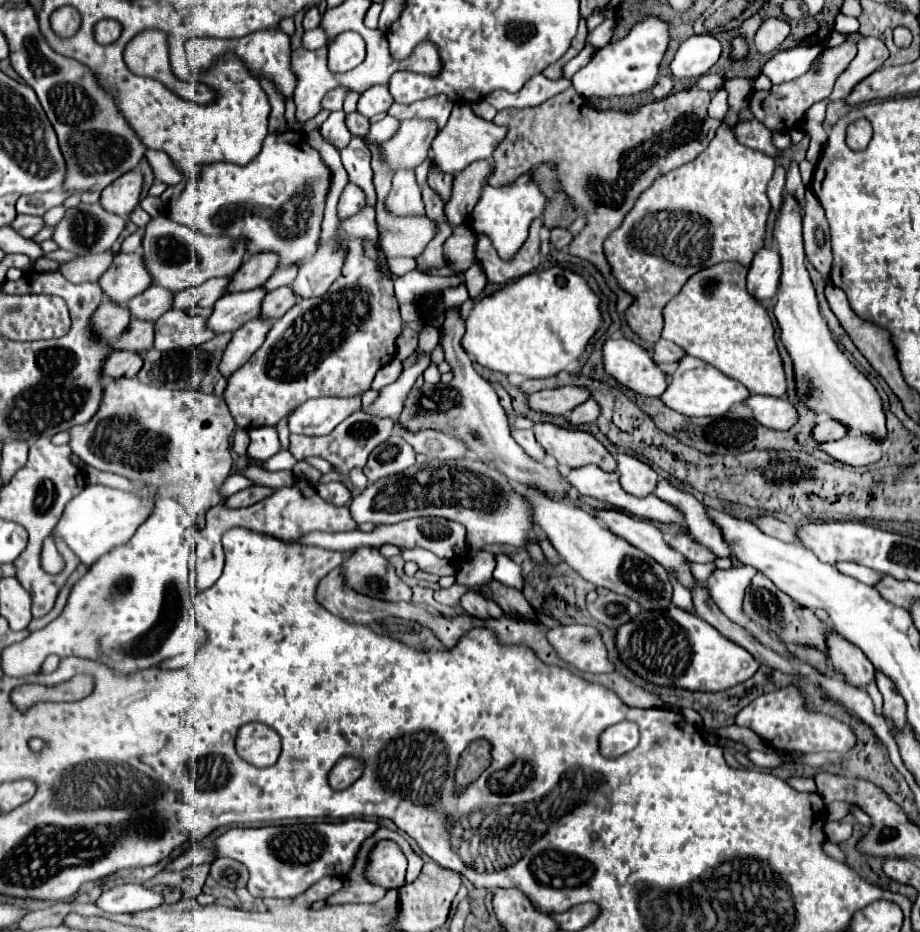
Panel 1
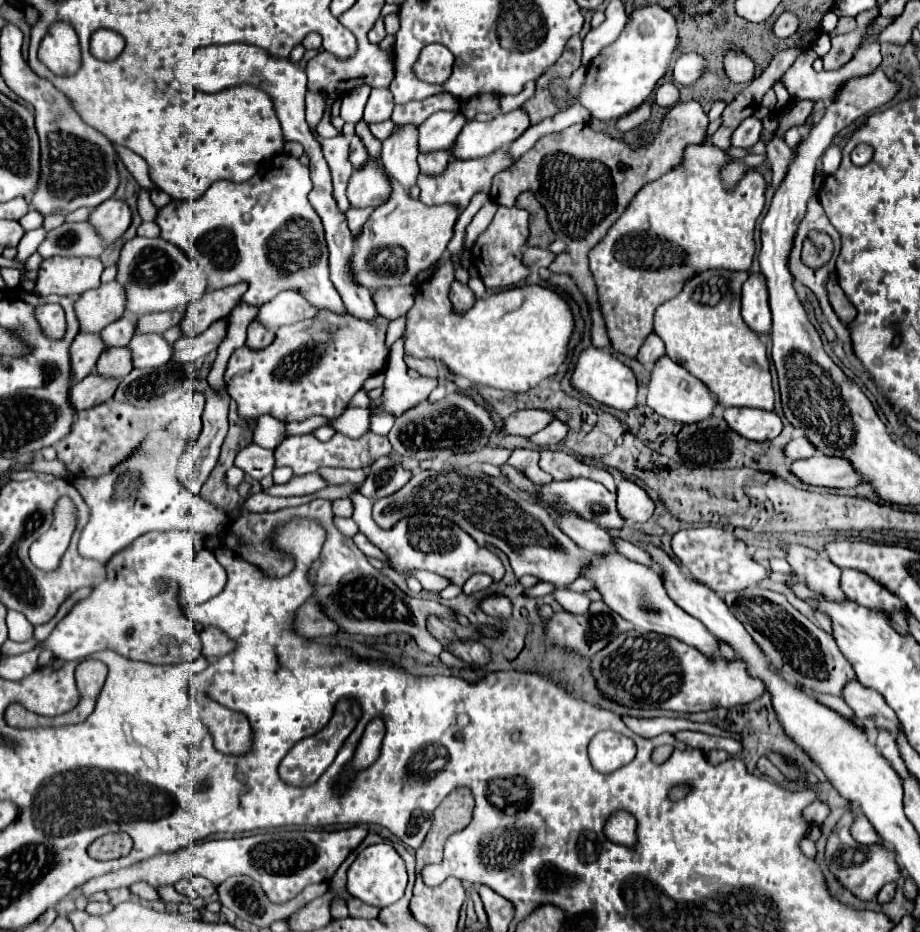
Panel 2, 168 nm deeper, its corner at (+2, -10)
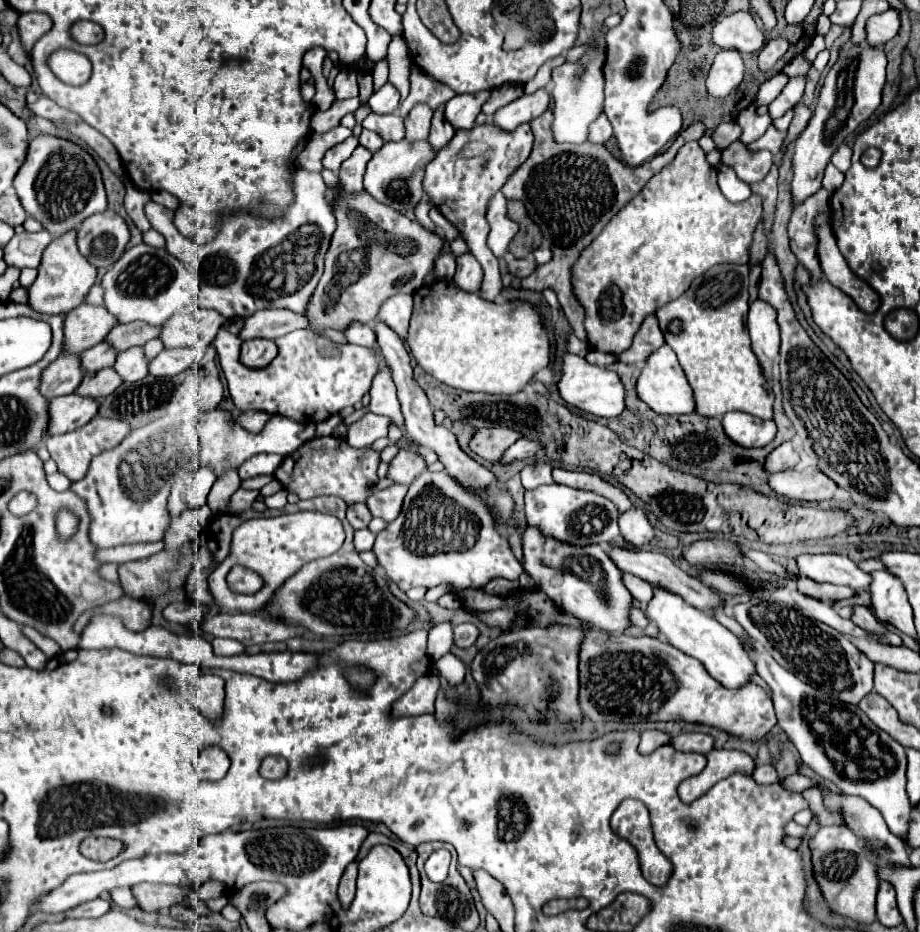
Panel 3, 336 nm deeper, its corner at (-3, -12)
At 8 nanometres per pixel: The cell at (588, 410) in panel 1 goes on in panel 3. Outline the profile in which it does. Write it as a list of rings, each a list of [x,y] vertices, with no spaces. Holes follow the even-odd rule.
[[[519,438],[515,444],[511,444],[505,454],[501,456],[501,464],[511,464],[515,460],[527,460],[527,458],[533,458],[541,448],[537,448],[537,444],[533,444],[531,440],[525,440],[525,438]]]

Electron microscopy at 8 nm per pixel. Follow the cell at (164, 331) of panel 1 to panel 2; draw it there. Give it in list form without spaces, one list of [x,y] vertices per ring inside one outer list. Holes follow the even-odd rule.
[[[136,334],[128,344],[134,358],[134,368],[164,366],[172,360],[172,344],[166,342],[164,334]]]

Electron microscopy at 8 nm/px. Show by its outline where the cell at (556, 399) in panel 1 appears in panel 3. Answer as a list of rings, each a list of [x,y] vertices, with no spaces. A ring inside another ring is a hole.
[[[481,428],[473,434],[469,448],[485,460],[497,462],[505,448],[509,448],[517,438],[521,436],[517,436],[517,432],[513,432],[511,428]]]

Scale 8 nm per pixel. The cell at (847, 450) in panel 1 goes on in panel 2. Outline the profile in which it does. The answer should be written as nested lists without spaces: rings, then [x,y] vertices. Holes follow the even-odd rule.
[[[814,454],[806,460],[792,462],[790,470],[810,486],[828,486],[828,488],[854,488],[864,482],[860,474],[840,456]]]

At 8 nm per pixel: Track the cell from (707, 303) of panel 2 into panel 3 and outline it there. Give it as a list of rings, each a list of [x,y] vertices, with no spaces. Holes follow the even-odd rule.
[[[717,264],[709,268],[707,274],[695,278],[691,282],[691,288],[683,296],[671,300],[669,304],[663,304],[657,310],[657,318],[659,318],[659,326],[665,336],[665,342],[677,354],[679,364],[687,376],[687,382],[693,388],[695,412],[707,418],[723,416],[731,410],[747,412],[761,420],[773,418],[773,392],[765,388],[765,378],[761,376],[759,360],[751,350],[751,340],[747,332],[747,312],[749,312],[747,284],[749,284],[747,264]]]

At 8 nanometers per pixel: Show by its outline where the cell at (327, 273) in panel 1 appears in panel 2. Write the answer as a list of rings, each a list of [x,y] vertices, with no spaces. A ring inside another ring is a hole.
[[[284,290],[264,306],[260,306],[258,318],[264,322],[264,326],[278,330],[286,324],[296,324],[300,320],[312,318],[316,314],[316,308],[298,292],[298,290]]]

